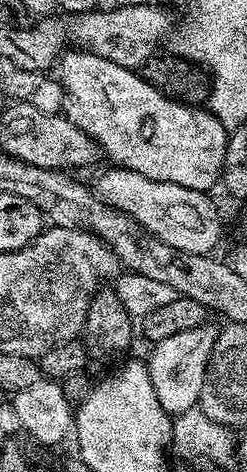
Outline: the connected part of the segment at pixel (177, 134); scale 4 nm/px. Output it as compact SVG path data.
M69 50L62 55L59 61L59 81L64 92L62 98L63 114L75 126L79 126L79 130L83 130L87 135L97 143L98 149L102 153L105 152L113 159L112 163L118 168L128 168L130 172L138 172L152 180L159 182L175 182L176 184L187 184L194 188L198 188L200 192L209 192L213 187L218 187L221 179L221 171L223 170L223 158L227 154L227 142L229 141L229 132L227 131L223 121L215 118L212 112L201 106L190 106L179 100L172 100L163 94L159 94L159 90L155 90L155 86L151 86L145 81L134 69L124 68L123 66L115 66L115 62L107 62L107 58L99 58L90 52L82 52L80 50Z

